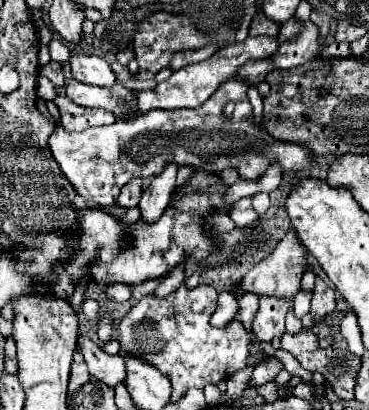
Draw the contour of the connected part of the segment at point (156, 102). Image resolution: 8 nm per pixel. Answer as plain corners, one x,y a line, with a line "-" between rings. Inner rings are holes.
266,35
248,37
242,43
232,43
228,47
222,47
212,57
208,57
206,61
192,63
180,71
174,71
166,81
158,83
152,91
134,91
134,97
136,97
136,113
134,115
144,115
150,109
182,109
182,107
192,109
192,107
200,107
220,87
220,83
224,83
236,75
240,65
244,65
246,61
268,59
276,49
278,49
276,37
266,37

